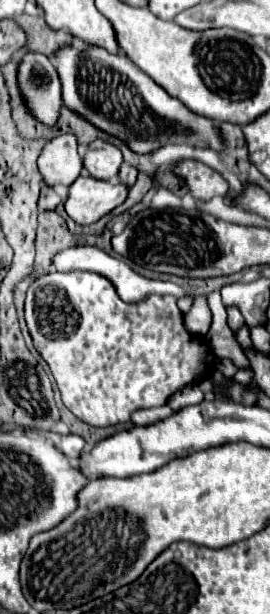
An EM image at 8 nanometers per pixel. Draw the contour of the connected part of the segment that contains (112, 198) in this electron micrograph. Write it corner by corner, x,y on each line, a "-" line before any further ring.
82,173
70,185
64,207
70,219
74,219
78,225
90,225
108,215
120,203
124,203
126,195
128,195
126,185
118,181
98,181

